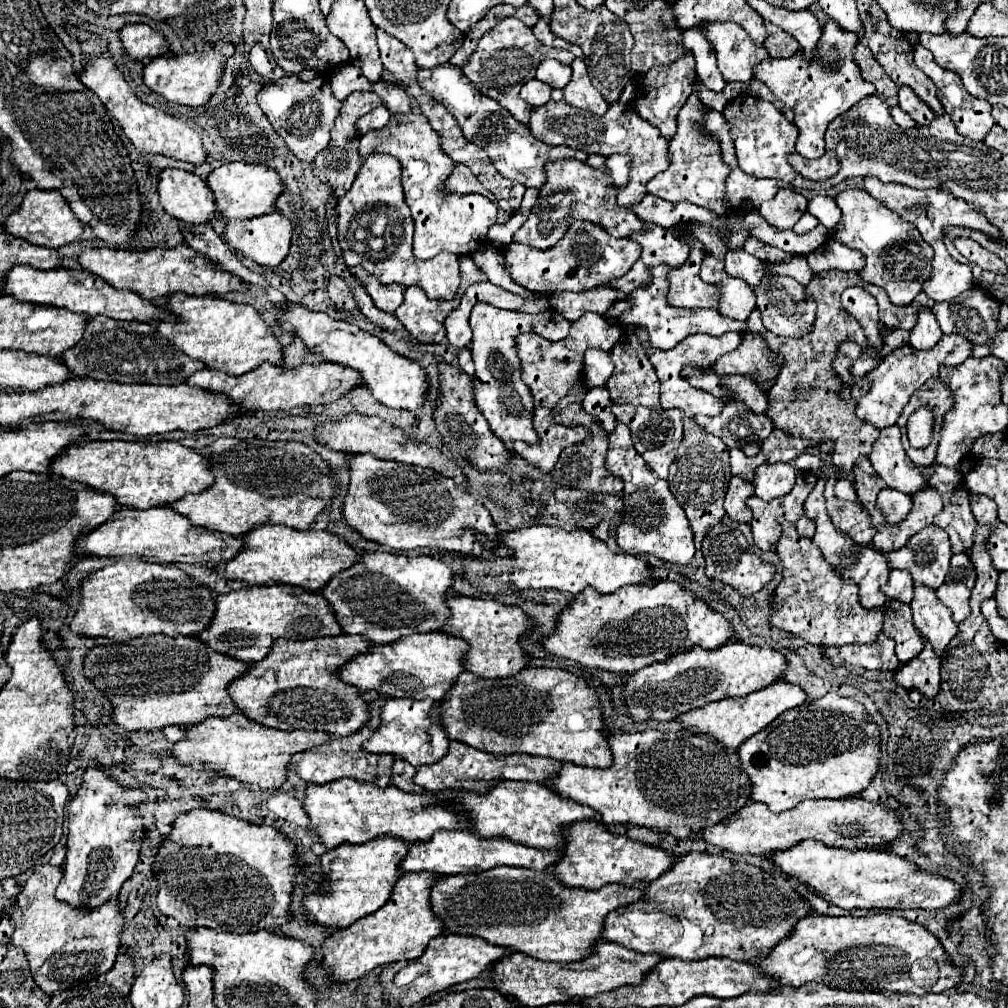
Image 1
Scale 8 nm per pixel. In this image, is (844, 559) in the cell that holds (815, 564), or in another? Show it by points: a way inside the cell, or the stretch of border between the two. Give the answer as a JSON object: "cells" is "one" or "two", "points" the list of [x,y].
{"cells":"two","points":[[812,539],[813,543],[816,543],[817,547],[821,550],[827,563],[843,579],[850,579],[857,584],[859,601],[865,609],[868,609]]}

